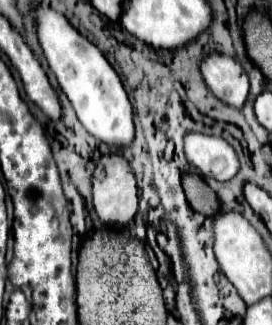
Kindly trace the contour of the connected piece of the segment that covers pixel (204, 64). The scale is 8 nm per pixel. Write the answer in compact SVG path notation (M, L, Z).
M211 53L201 61L201 73L217 99L235 109L245 105L249 97L249 77L237 61L227 55Z

